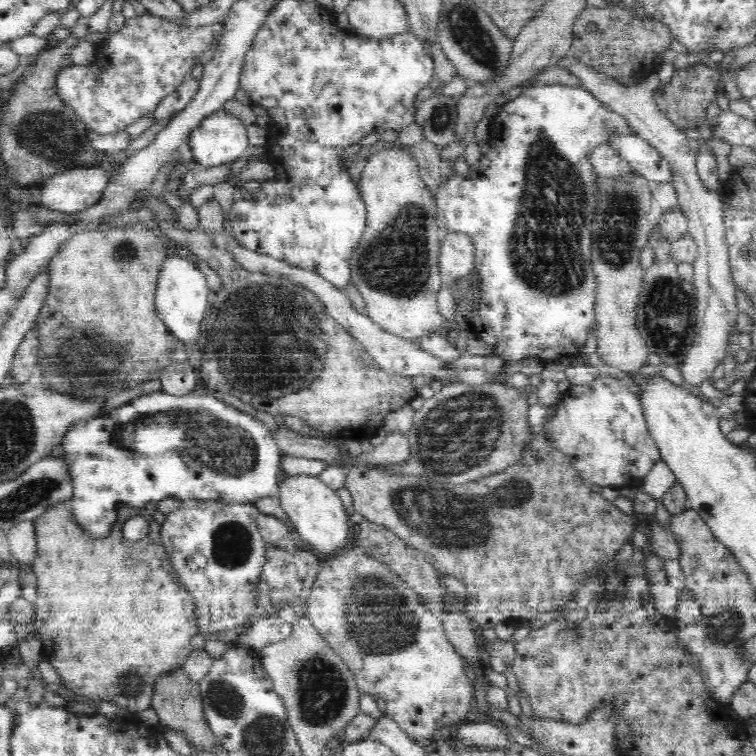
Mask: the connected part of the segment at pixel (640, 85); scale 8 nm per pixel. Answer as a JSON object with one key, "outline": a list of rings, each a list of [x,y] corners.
{"outline":[[[573,58],[562,60],[560,66],[578,75],[586,91],[606,109],[622,116],[627,126],[647,140],[668,164],[670,182],[678,195],[677,208],[686,217],[687,235],[696,243],[698,249],[696,260],[693,262],[692,281],[697,300],[696,336],[680,369],[685,385],[699,386],[712,375],[721,359],[729,352],[732,334],[736,332],[736,320],[741,311],[738,310],[734,281],[728,274],[728,245],[724,240],[719,191],[709,188],[698,173],[698,139],[688,138],[685,130],[679,129],[658,107],[655,94],[659,90],[660,81],[656,72],[641,78],[637,83],[632,83],[597,72],[581,62],[574,61]]]}

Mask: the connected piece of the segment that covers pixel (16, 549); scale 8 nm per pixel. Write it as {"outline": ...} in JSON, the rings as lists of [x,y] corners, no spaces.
{"outline":[[[35,520],[17,523],[6,532],[14,561],[18,564],[32,563],[39,551]]]}

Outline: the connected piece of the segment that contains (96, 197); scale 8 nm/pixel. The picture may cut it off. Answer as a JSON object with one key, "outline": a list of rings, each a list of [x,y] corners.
{"outline":[[[94,167],[74,168],[54,174],[40,184],[40,200],[44,206],[60,212],[81,213],[101,199],[109,182],[102,170]]]}

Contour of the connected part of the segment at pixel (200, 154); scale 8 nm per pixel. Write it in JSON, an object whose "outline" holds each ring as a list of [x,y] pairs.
{"outline":[[[223,108],[205,115],[188,136],[193,158],[202,167],[235,162],[250,146],[246,127],[240,118]]]}

